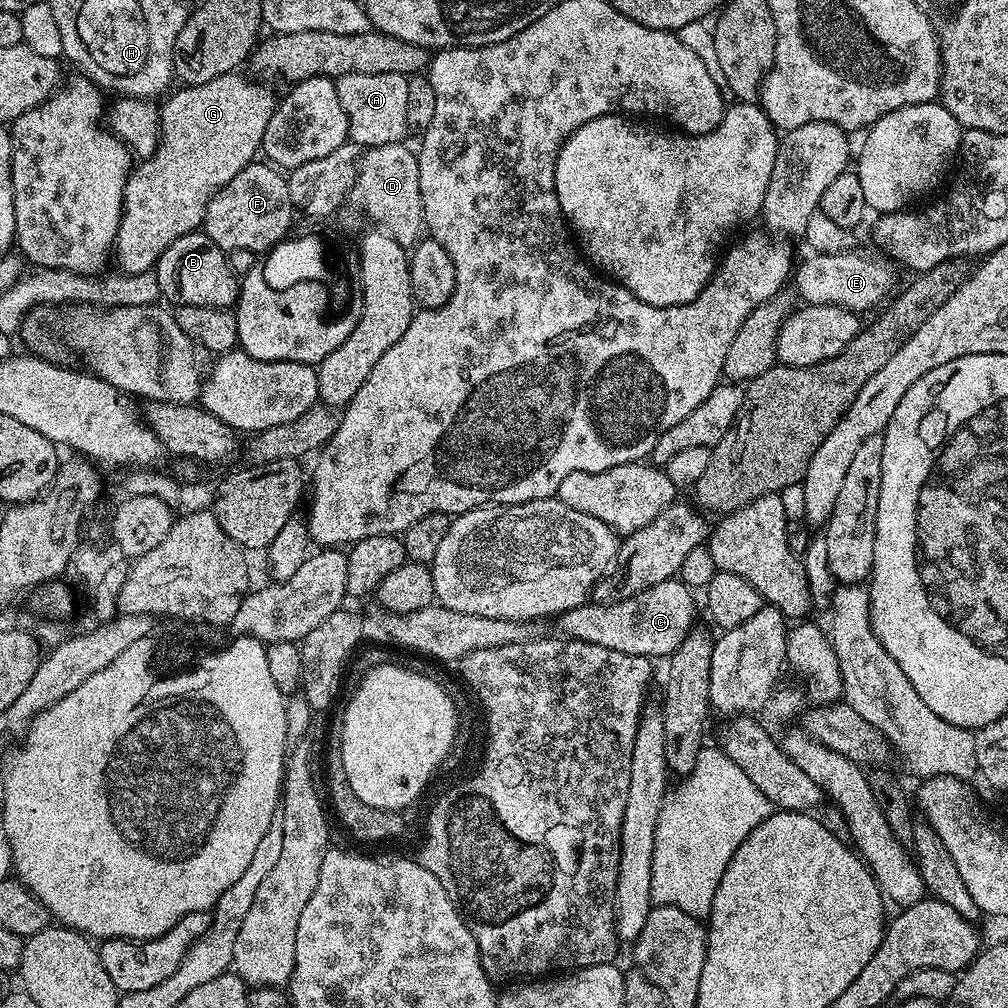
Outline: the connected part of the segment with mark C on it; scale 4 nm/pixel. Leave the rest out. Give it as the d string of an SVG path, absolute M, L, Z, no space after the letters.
M673 578L666 582L658 582L658 586L650 586L646 590L642 590L638 594L634 594L630 598L622 598L621 600L610 600L607 602L585 602L580 604L576 608L571 608L565 612L560 613L559 616L555 617L554 624L560 627L559 635L569 640L581 640L582 642L590 642L594 646L606 646L606 650L618 650L622 654L634 654L635 656L646 656L649 658L667 658L672 655L674 650L678 650L678 646L682 646L682 642L686 638L686 634L692 631L694 625L697 623L696 620L696 600L694 597L693 589L687 588L684 583L678 579Z

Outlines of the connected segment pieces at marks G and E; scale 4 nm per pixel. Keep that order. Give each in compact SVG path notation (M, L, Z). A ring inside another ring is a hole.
M239 71L227 72L218 78L210 78L210 82L177 87L177 92L174 93L175 91L173 91L171 95L167 97L167 100L169 99L168 102L159 107L160 145L157 146L156 153L154 153L150 159L137 163L135 167L133 167L132 174L126 182L124 209L122 210L122 218L120 219L116 243L114 245L114 260L120 263L119 271L121 273L133 276L134 274L153 271L156 263L160 260L160 255L166 250L166 246L170 246L174 242L174 238L182 238L182 234L190 234L191 232L197 231L197 229L203 225L208 203L214 198L214 194L218 194L218 190L222 186L226 186L226 182L230 182L230 178L234 178L234 174L238 174L244 167L257 159L258 153L261 151L264 143L266 125L270 123L270 118L274 114L278 103L278 96L275 96L275 94L268 89L271 87L269 87L267 83L261 82L256 78L247 80L246 77L240 75L241 73Z
M855 250L838 254L825 252L808 254L801 264L799 261L794 270L796 292L801 296L804 304L842 306L857 314L865 314L864 312L870 311L875 304L883 305L893 289L897 287L897 265L887 255L880 255L882 256L867 256L866 253L855 252Z

